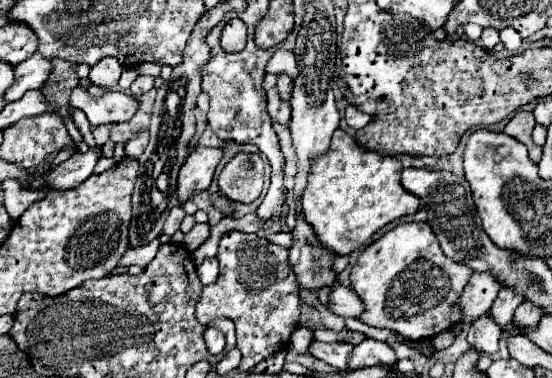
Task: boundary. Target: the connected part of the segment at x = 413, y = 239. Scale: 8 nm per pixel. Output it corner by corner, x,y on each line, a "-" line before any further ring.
408,222
386,232
358,256
350,272
350,284
364,302
364,314
360,316
364,324
388,328
420,342
456,326
460,294
470,276
468,266
444,258
438,238
426,222

